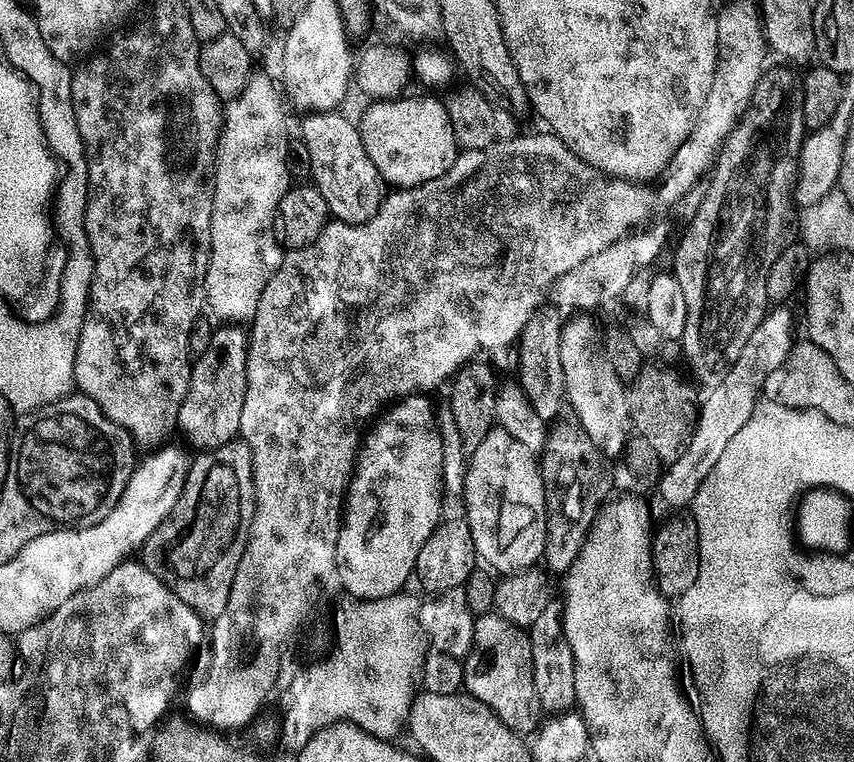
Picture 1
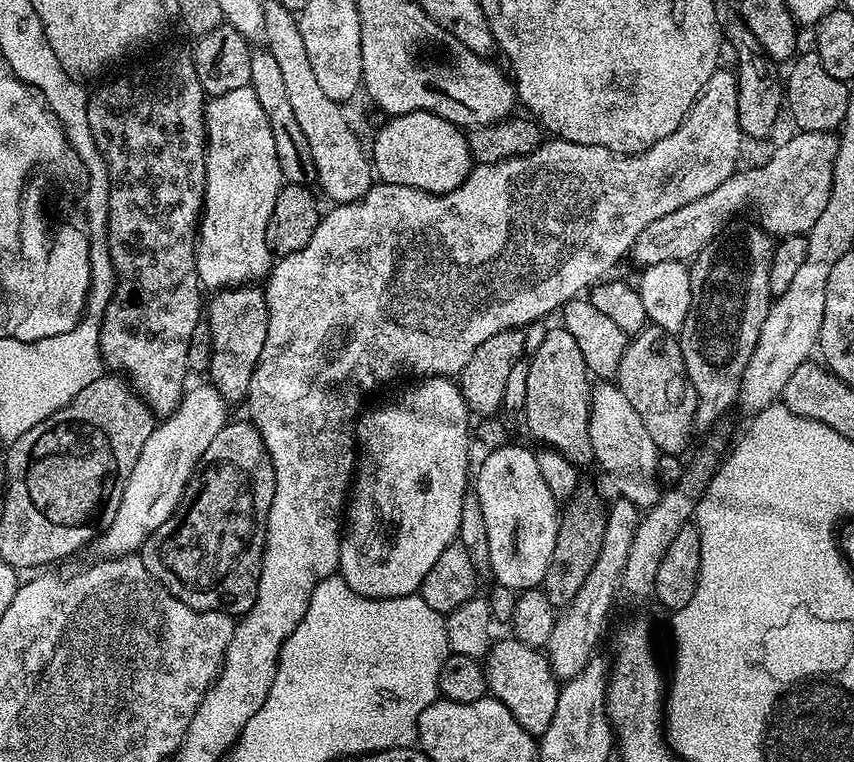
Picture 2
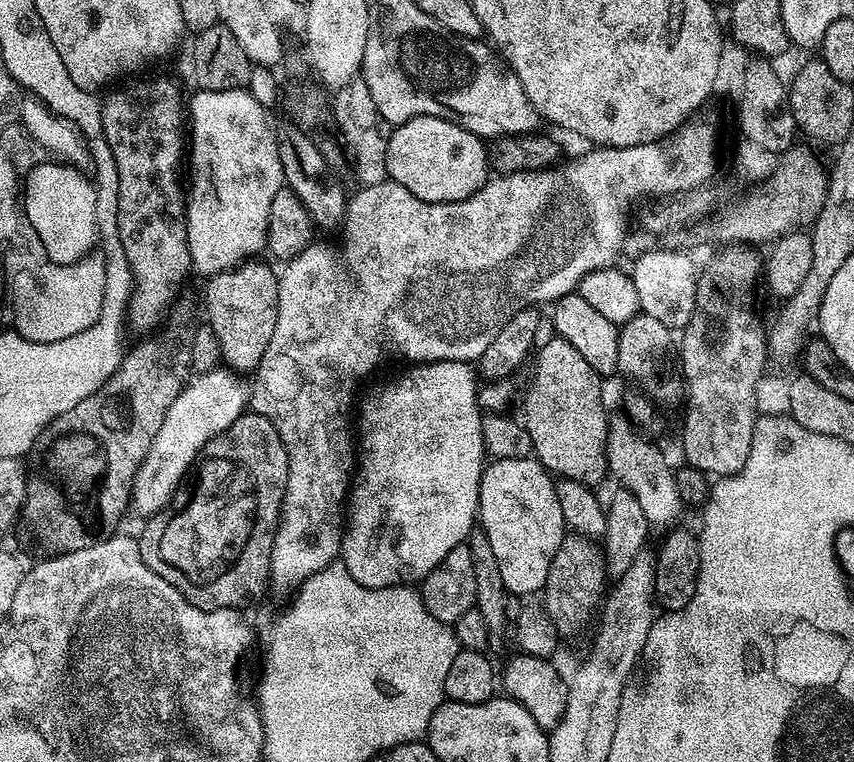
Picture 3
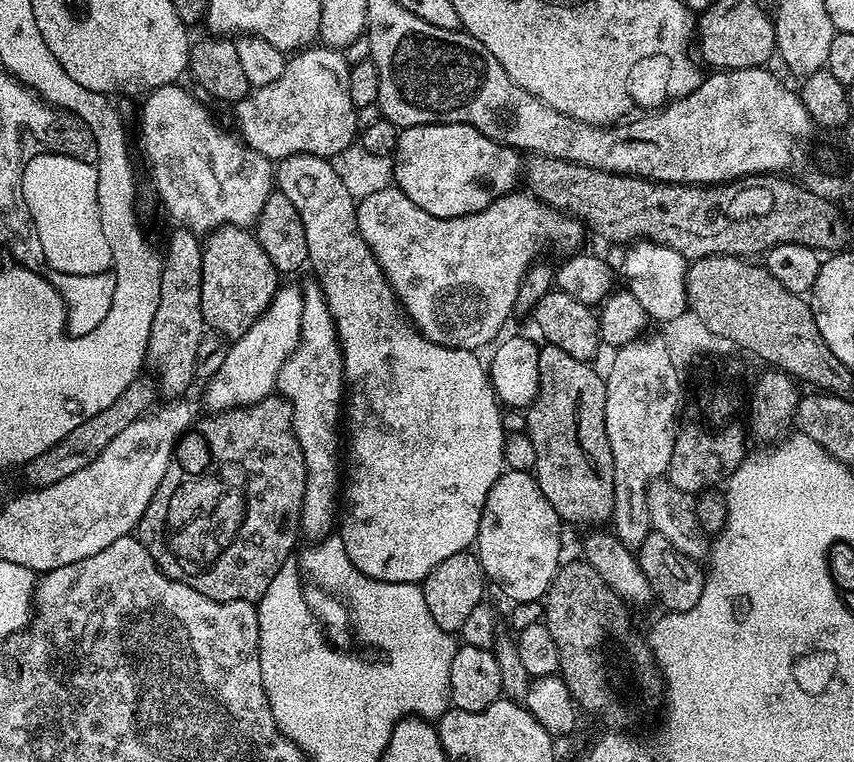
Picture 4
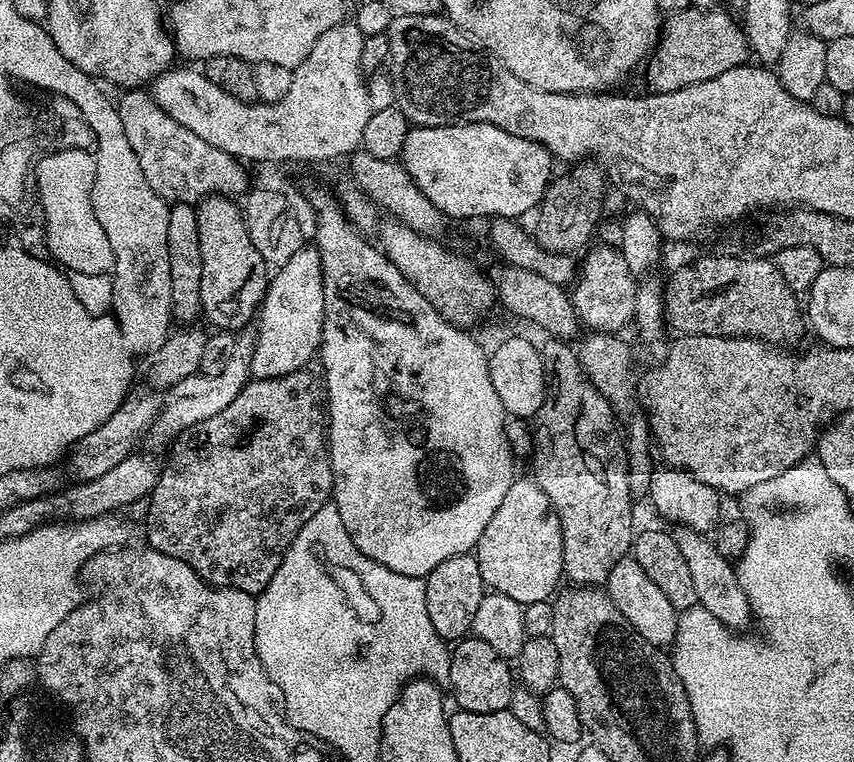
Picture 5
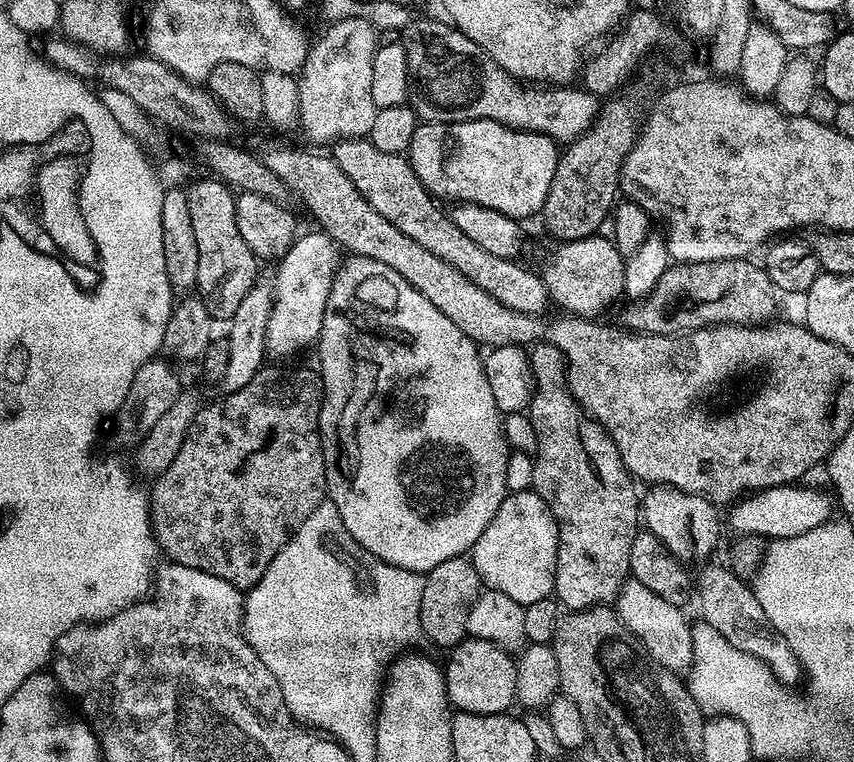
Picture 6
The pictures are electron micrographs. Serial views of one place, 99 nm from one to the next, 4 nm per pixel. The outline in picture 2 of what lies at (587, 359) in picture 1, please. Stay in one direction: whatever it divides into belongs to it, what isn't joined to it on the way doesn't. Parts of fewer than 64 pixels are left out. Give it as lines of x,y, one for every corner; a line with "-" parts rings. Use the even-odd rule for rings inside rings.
600,382
593,387
588,433
595,463
600,463
601,470
616,483
620,491
617,493
638,509
653,508
660,501
662,491
657,475
662,453
656,447
654,438
650,438
642,418
615,382

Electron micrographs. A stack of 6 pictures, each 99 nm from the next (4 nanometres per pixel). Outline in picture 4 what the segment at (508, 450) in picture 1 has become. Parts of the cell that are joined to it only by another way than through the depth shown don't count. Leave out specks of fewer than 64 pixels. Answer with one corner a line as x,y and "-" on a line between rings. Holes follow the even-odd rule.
526,470
504,471
486,498
474,545
485,577
491,583
493,580
509,596
509,601
543,601
562,563
560,527
560,516
550,506
550,498
542,494
535,475

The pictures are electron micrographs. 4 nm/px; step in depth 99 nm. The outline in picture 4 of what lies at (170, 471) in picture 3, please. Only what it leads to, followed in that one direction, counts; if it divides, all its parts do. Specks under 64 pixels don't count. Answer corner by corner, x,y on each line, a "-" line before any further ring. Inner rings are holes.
288,284
277,287
270,306
256,320
246,334
235,337
229,343
226,362
207,381
208,404
213,413
226,412
229,408
244,408
254,402
262,402
273,395
276,379
287,362
288,356
300,341
302,326
302,302
304,293
299,287

